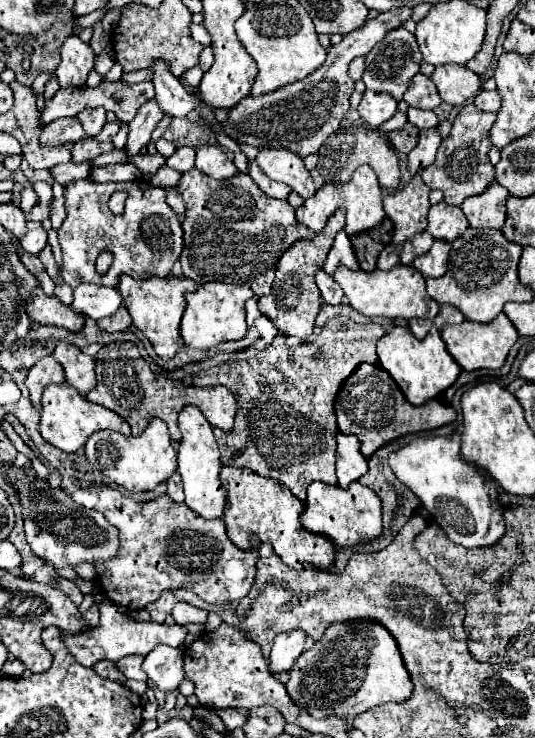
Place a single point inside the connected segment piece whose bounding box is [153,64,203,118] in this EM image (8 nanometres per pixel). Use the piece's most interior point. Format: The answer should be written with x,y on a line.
172,98

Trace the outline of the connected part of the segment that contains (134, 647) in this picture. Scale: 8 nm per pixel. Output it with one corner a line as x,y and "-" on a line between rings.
107,600
107,604
99,606
99,624
87,632
79,632
75,636
67,636
63,632
63,640
71,654
77,658
79,664
83,666
95,666
99,660
113,660
116,662
123,656
142,655
145,656
149,650
153,650
159,644
167,644
173,648
179,648
187,636
185,626
167,626
167,624
157,624
157,622
135,622
127,616
123,616
115,604

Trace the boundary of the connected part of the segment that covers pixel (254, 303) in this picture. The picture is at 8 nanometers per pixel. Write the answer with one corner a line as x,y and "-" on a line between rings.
254,295
245,303
246,322
248,326
252,326
254,321
262,315
258,307
259,297

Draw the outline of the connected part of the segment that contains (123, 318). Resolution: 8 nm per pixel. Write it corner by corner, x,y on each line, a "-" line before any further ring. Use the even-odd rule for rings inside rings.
119,306
119,310
113,316
107,316
103,320
99,320
97,326
105,332
127,332
129,326
131,326
131,316
129,316
127,308

